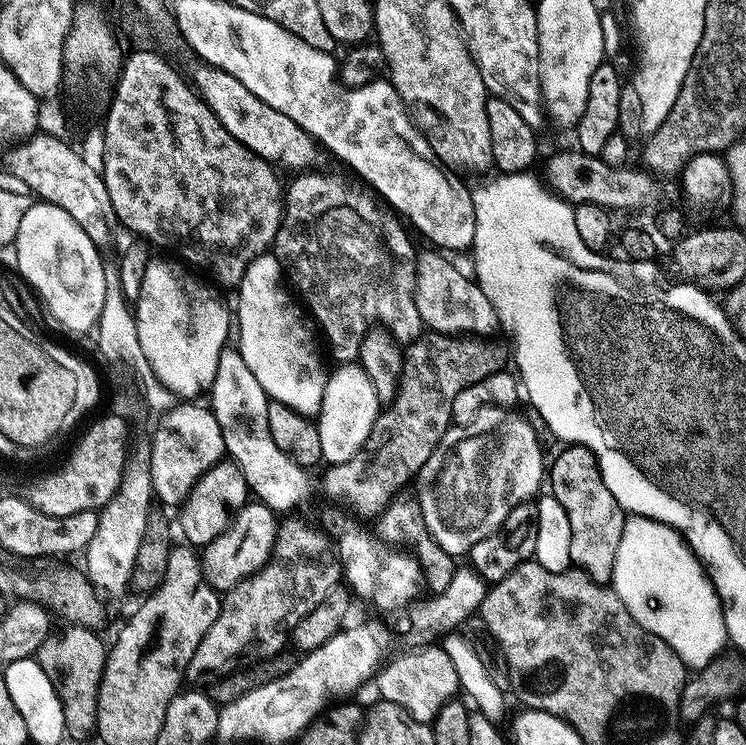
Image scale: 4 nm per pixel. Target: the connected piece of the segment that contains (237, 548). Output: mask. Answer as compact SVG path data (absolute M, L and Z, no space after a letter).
M259 502L245 504L232 517L224 532L203 545L204 557L199 557L198 564L204 573L204 581L213 590L227 590L242 582L247 576L253 576L272 554L277 527L277 513L268 505Z

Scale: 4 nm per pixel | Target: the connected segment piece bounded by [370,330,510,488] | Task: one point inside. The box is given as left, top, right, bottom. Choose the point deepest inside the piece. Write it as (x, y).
(436, 368)

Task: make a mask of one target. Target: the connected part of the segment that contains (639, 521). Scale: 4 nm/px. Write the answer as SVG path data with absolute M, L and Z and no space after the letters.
M632 514L624 521L611 587L650 634L665 640L689 669L705 668L725 651L724 606L700 557L671 524Z

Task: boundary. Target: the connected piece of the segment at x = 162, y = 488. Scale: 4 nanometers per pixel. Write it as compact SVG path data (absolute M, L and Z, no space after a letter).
M180 402L160 420L156 433L151 433L152 457L150 474L155 499L164 504L183 504L188 492L206 470L225 459L224 439L211 407L199 408L196 402Z

